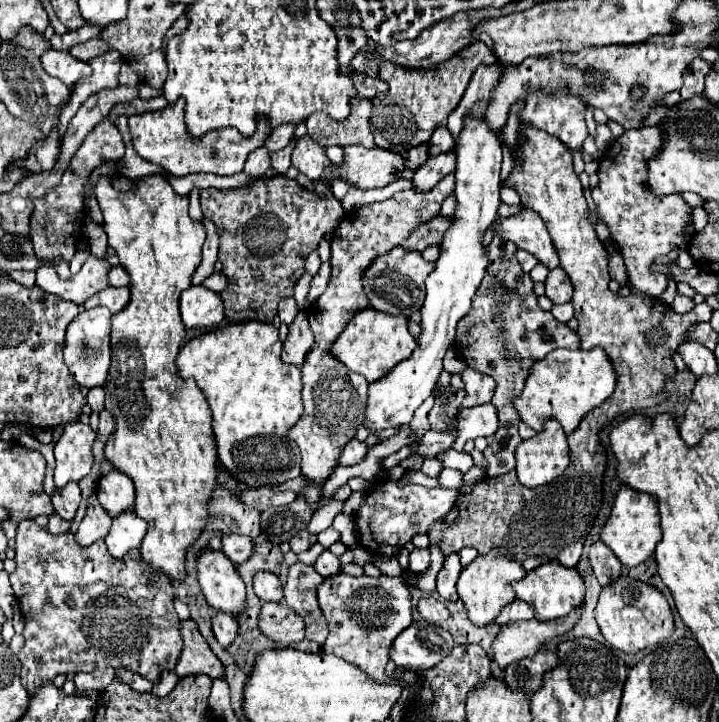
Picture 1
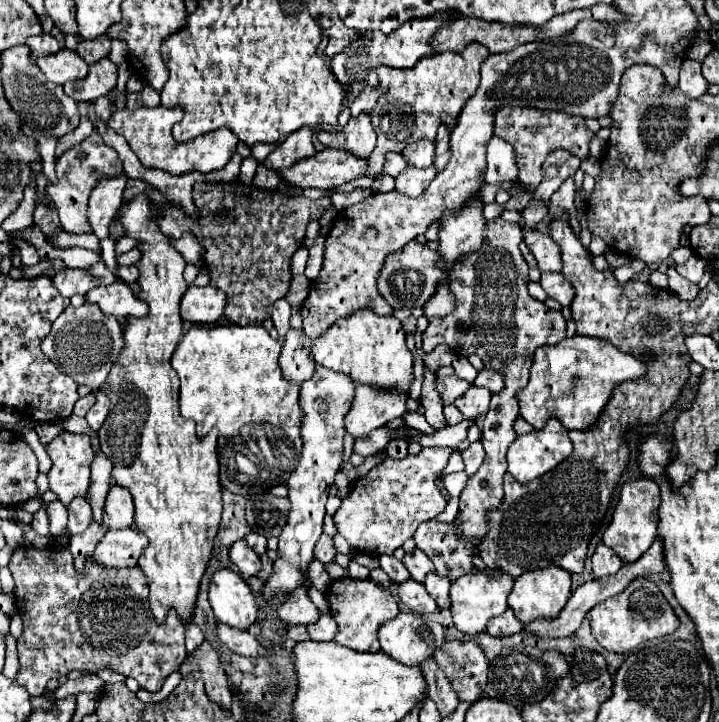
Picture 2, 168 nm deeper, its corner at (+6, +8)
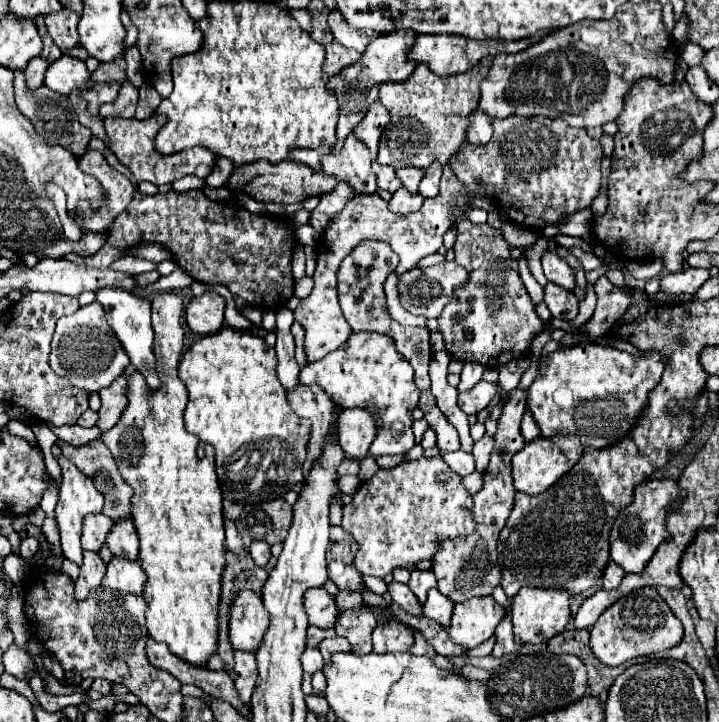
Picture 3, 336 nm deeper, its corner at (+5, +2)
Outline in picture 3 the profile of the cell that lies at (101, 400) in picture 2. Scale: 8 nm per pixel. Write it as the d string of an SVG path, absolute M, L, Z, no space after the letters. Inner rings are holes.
M123 372L121 376L115 378L117 382L113 382L107 388L101 388L99 390L101 410L99 410L99 422L97 422L97 426L101 430L105 430L105 432L111 430L119 422L123 410L129 404L127 402L127 376L129 374Z

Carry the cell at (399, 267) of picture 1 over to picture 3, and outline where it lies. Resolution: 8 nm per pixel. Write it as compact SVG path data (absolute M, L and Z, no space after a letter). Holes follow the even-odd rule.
M445 260L431 268L413 268L413 270L405 272L399 280L399 298L401 298L401 304L409 312L415 312L425 318L439 318L445 304L453 298L453 292L457 288L465 286L467 282L469 282L469 272L463 266Z

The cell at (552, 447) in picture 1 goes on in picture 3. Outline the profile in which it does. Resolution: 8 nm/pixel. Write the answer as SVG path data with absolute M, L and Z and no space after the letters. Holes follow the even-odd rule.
M557 434L553 438L539 436L533 442L527 442L525 448L513 456L515 488L529 496L537 496L545 492L549 486L553 486L563 474L567 474L579 462L581 454L583 454L583 444L573 434Z

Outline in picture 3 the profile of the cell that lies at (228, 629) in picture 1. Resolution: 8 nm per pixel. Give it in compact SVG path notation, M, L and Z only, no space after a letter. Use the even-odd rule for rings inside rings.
M235 650L235 668L231 672L233 686L239 692L239 700L249 706L251 694L255 688L257 680L257 664L255 664L255 654L247 654L241 650Z

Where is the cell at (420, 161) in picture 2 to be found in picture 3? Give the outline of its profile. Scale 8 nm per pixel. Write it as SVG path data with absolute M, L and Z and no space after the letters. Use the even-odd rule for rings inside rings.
M403 168L403 170L397 170L397 178L403 182L403 186L411 192L411 194L417 194L417 186L423 178L423 170L419 168Z

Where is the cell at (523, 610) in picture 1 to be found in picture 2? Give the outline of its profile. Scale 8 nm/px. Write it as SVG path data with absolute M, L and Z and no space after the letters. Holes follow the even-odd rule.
M508 608L504 614L494 616L488 622L486 632L492 636L506 636L506 634L516 634L520 632L520 628L524 628L524 624L520 624L520 620L516 620L516 614Z

